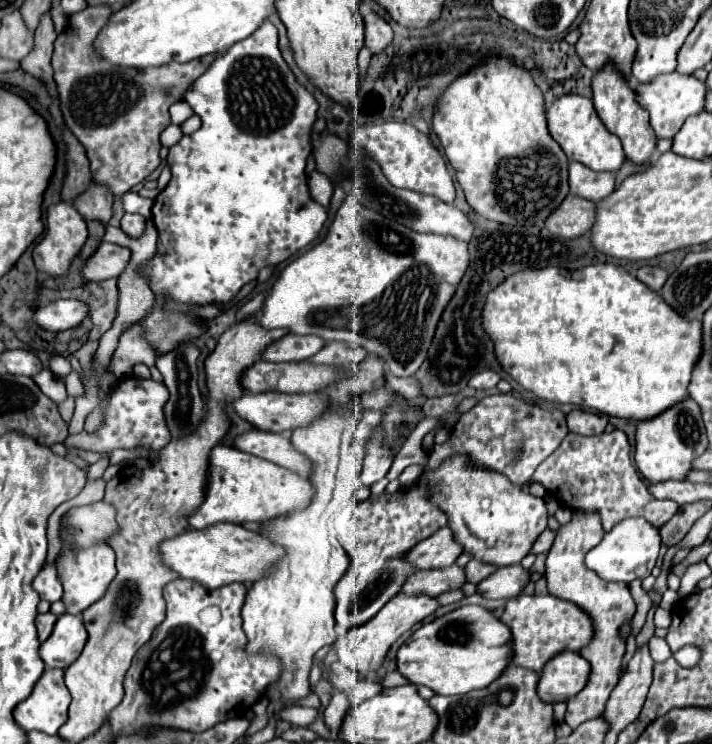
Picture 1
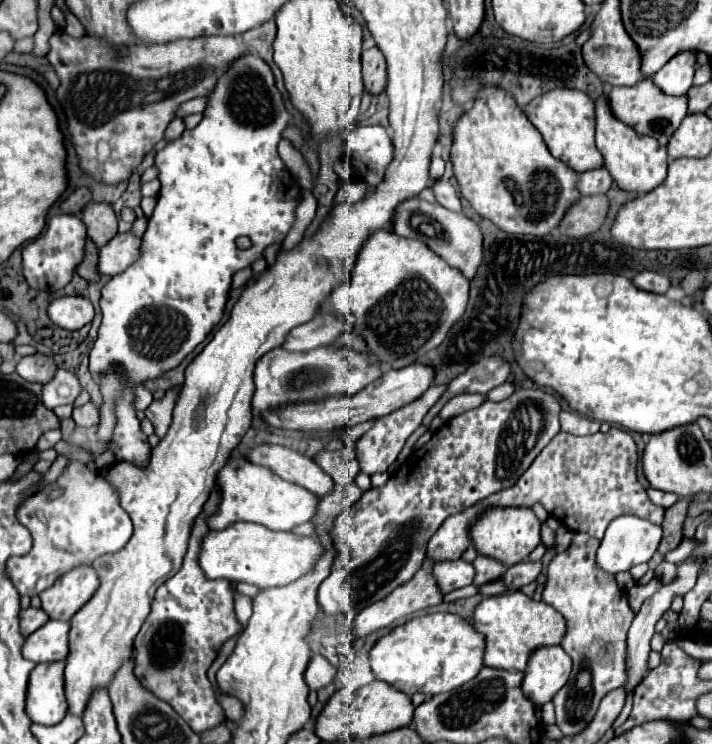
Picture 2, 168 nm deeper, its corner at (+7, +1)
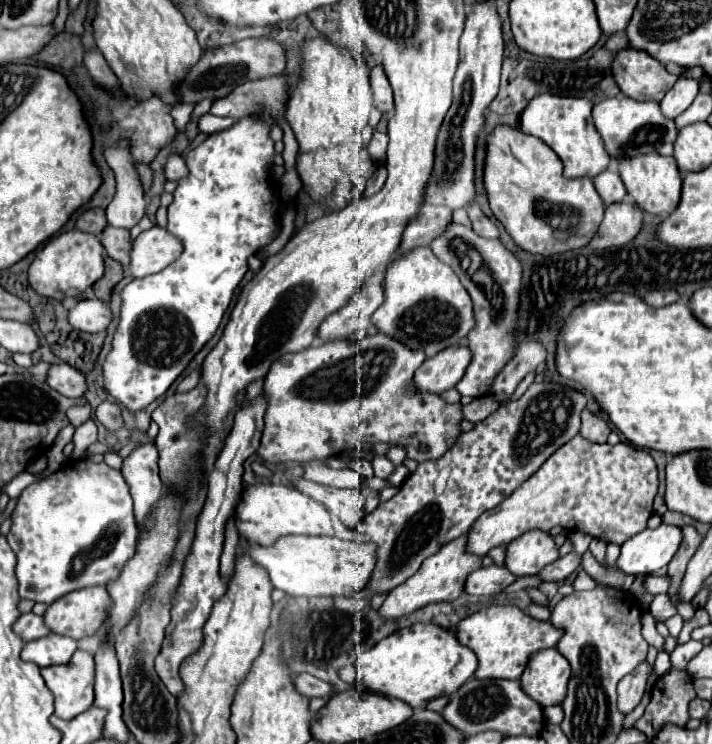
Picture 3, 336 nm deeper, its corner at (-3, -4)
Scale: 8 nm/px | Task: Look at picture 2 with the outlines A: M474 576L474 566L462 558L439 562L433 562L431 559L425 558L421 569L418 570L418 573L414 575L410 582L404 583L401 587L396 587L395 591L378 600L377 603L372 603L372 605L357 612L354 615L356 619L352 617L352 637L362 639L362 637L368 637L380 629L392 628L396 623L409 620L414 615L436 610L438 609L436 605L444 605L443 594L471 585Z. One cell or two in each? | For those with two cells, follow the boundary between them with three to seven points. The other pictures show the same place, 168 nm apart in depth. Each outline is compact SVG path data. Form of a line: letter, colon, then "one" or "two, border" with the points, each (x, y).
A: two, border (433, 562), (430, 573), (436, 586), (443, 593)

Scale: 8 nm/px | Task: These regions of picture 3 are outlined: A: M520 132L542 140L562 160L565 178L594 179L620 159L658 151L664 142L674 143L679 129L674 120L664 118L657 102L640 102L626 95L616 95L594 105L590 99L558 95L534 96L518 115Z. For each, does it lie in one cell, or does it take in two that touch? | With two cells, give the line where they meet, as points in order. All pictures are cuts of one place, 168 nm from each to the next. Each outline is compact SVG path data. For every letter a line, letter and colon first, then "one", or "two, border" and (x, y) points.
A: two, border (595, 105), (591, 109), (591, 122), (598, 132), (603, 142), (603, 148), (612, 163)

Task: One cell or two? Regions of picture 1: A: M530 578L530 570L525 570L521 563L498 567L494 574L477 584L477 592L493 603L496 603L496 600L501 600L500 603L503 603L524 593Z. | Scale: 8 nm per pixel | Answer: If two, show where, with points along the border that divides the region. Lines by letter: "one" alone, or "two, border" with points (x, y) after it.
A: one

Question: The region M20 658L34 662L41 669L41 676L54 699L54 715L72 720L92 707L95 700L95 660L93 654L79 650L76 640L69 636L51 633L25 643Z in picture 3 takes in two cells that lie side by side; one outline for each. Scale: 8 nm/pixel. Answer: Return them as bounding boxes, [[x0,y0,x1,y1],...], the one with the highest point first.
[[20,633,77,669],[41,649,95,720]]

